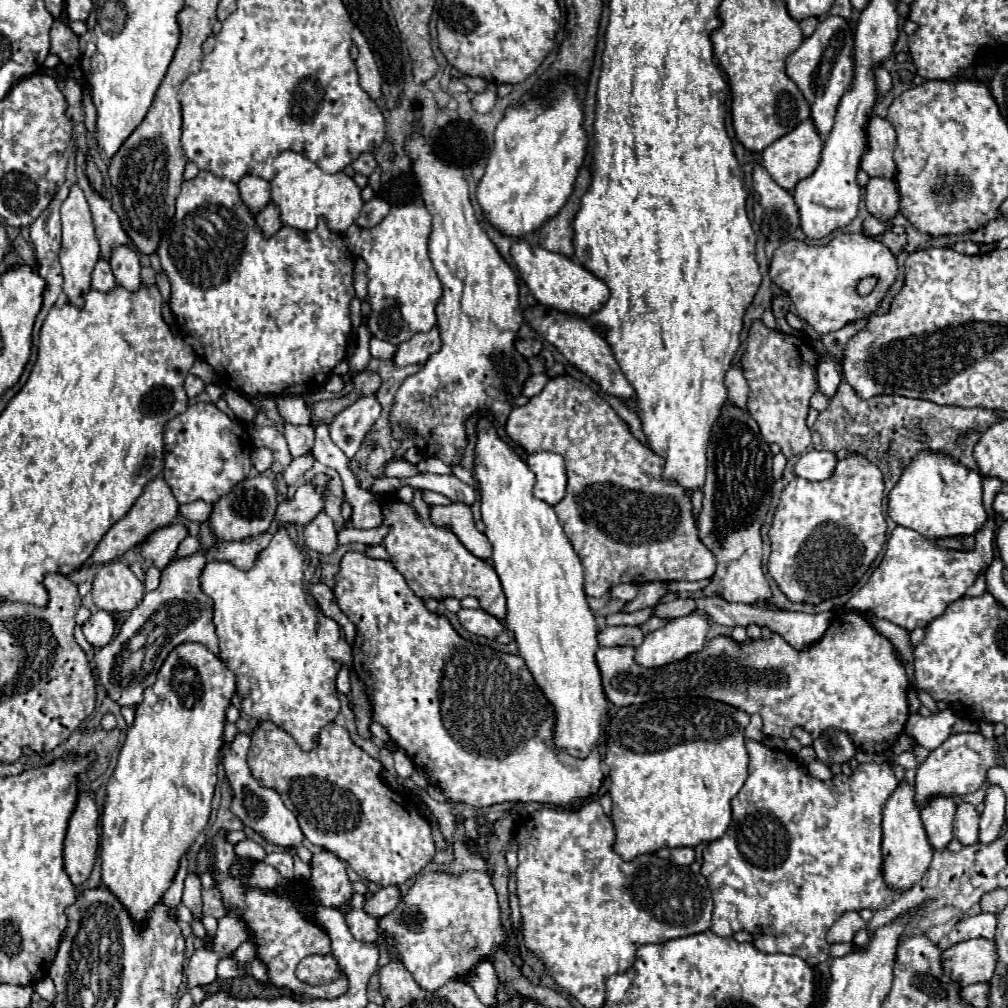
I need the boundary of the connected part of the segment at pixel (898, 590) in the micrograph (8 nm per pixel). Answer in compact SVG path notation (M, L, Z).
M984 478L984 508L988 520L974 534L974 550L950 550L938 546L934 540L924 538L916 530L896 526L886 542L886 552L880 566L872 572L870 580L846 602L848 610L866 612L872 610L878 618L884 618L906 630L924 628L938 618L950 602L962 598L966 588L974 584L976 576L990 566L994 560L994 496L1000 492L1002 482L998 478Z

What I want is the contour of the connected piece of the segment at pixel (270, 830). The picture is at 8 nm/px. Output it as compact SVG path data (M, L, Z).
M236 734L232 742L224 742L220 754L222 754L222 764L230 784L232 784L232 812L244 822L244 826L252 828L254 832L258 832L268 844L276 844L280 848L294 848L298 844L302 844L304 834L298 826L296 816L292 814L292 810L288 810L280 798L280 794L276 794L276 790L272 788L264 788L256 782L256 778L252 778L247 764L248 746L250 746L250 734Z

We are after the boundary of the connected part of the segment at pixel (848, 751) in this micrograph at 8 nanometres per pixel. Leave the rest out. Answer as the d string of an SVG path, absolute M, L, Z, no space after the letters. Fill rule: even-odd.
M826 730L820 738L814 740L814 752L820 762L830 766L830 764L844 764L852 760L858 750L846 732Z

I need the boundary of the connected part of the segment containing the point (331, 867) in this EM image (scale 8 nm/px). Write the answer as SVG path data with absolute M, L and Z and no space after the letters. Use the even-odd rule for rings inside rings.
M324 850L314 854L312 858L312 900L316 900L316 906L332 906L338 910L346 908L348 898L352 896L352 884L346 876L346 868L342 860Z

